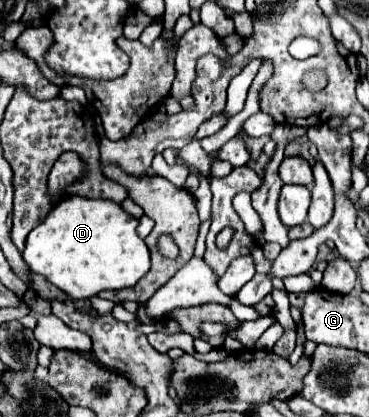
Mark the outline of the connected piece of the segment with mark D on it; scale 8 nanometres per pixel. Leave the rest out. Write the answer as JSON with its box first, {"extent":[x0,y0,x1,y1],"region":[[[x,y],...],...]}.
{"extent":[23,195,149,301],"region":[[[71,195],[61,199],[49,215],[27,235],[23,259],[33,273],[45,277],[49,283],[65,291],[73,301],[95,297],[107,289],[133,287],[149,271],[149,249],[141,237],[137,237],[137,219],[121,209],[121,205],[109,199],[87,199]]]}

